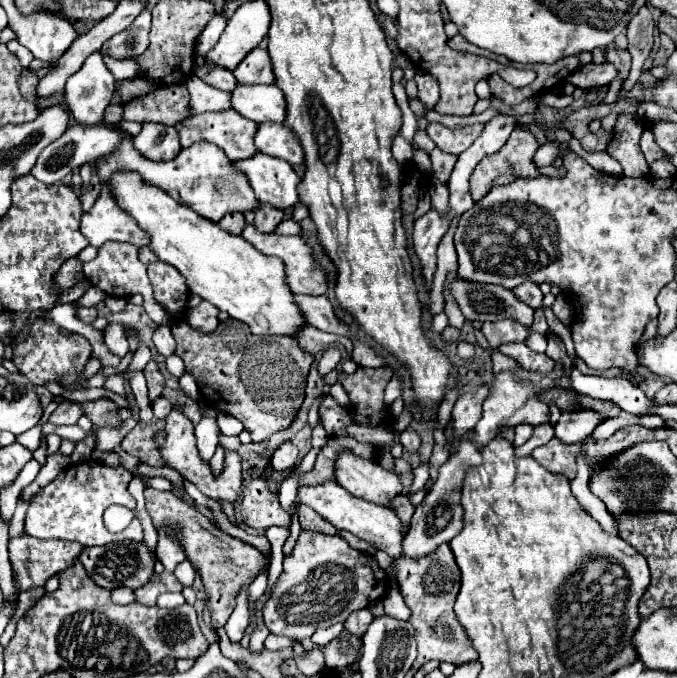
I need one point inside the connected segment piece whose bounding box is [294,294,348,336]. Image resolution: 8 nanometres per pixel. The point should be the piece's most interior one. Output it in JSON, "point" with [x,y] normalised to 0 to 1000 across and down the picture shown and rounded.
{"point":[468,457]}

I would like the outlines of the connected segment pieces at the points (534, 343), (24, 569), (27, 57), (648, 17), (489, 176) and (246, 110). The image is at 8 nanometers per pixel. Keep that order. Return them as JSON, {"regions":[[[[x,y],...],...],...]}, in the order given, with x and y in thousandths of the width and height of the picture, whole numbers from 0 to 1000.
{"regions":[[[[786,490],[786,493],[777,499],[777,507],[780,507],[780,513],[789,516],[789,519],[806,519],[806,496],[801,496],[801,493]]],[[[32,788],[32,791],[15,794],[12,811],[15,811],[18,841],[24,847],[30,870],[44,870],[50,864],[65,864],[68,855],[77,847],[86,847],[95,838],[103,838],[106,826],[112,826],[124,808],[118,808],[118,802],[112,802],[112,799],[97,799],[97,796],[53,796],[53,794],[41,791],[41,788]]],[[[15,59],[9,68],[12,68],[12,74],[30,88],[30,94],[32,94],[35,100],[44,97],[44,91],[47,91],[47,80],[41,77],[41,71],[35,71],[27,59]]],[[[954,9],[945,12],[945,18],[931,29],[928,44],[925,44],[925,56],[928,56],[928,77],[934,80],[934,103],[928,109],[928,115],[919,124],[919,133],[914,134],[913,145],[922,145],[931,134],[931,130],[942,121],[945,109],[948,109],[948,97],[957,86],[957,80],[963,77],[963,65],[966,65],[966,29],[963,21]]],[[[762,186],[750,209],[727,230],[718,230],[715,236],[709,236],[709,242],[697,254],[697,265],[694,265],[697,295],[700,298],[712,295],[718,283],[727,277],[730,263],[742,257],[759,257],[771,263],[795,260],[798,254],[789,242],[792,221],[795,221],[795,204],[783,192]]],[[[349,124],[340,136],[343,159],[375,180],[417,180],[422,168],[419,139],[408,124]]]]}

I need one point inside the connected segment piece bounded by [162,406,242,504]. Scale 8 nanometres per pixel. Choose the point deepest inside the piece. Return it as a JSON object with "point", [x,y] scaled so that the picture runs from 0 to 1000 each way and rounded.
{"point":[266,665]}

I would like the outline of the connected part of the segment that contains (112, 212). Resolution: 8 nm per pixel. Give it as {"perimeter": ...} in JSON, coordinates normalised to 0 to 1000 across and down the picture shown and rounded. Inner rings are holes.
{"perimeter":[[[154,277],[142,295],[142,301],[121,319],[118,342],[127,345],[136,363],[151,363],[160,354],[192,357],[198,363],[216,363],[222,357],[219,345],[213,345],[201,324],[192,322],[183,310],[174,307],[160,277]]]}

